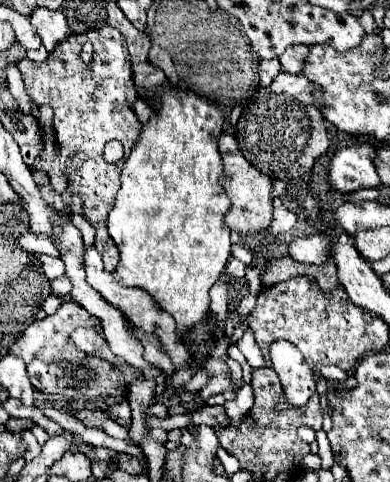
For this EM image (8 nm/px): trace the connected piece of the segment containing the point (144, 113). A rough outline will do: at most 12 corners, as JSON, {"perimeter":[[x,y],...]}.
{"perimeter":[[142,99],[132,103],[132,111],[138,121],[146,125],[153,108],[148,107]]}

